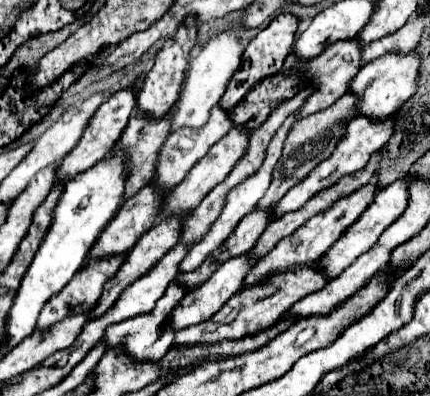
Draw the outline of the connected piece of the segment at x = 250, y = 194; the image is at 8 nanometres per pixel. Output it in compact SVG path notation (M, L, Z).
M291 115L291 117L285 119L285 123L279 127L279 131L275 133L275 137L271 139L271 143L269 143L269 147L267 147L267 157L265 157L261 169L259 169L255 175L251 175L247 181L243 181L239 187L233 187L233 189L229 191L227 203L225 203L225 207L223 207L219 219L211 225L211 231L207 231L207 235L203 235L203 239L201 239L199 243L195 243L195 247L189 251L189 255L181 261L181 265L179 265L179 271L181 271L181 273L185 273L185 271L195 271L213 251L217 251L217 249L225 243L225 239L233 233L233 229L237 227L237 223L239 223L247 213L251 213L251 211L257 207L259 199L265 195L265 191L267 191L267 187L269 187L269 183L271 183L273 167L275 167L275 163L279 161L279 155L281 155L281 151L283 151L283 143L285 143L287 133L291 131L291 125L293 125L293 123L295 123L295 115Z

